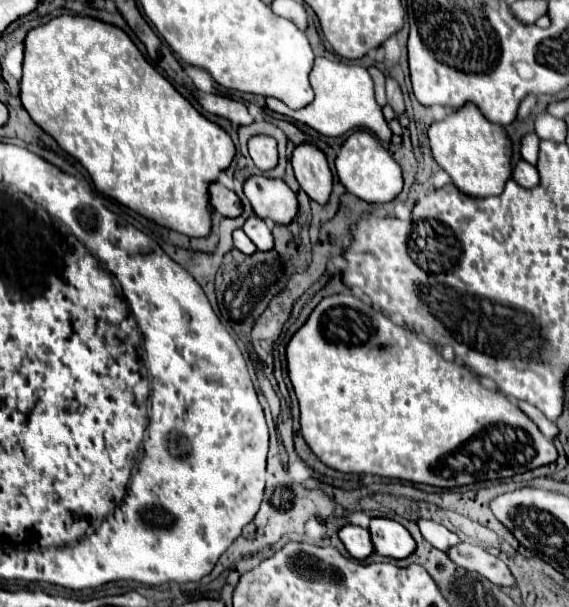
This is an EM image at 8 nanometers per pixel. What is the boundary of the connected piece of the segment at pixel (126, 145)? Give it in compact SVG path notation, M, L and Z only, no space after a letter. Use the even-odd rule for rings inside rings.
M59 16L53 18L51 22L47 22L45 26L33 28L27 38L25 38L25 62L23 62L23 78L21 78L21 104L23 108L29 112L31 120L45 130L57 144L59 148L63 148L67 154L71 154L91 176L95 190L103 196L109 196L113 200L117 200L119 204L131 208L133 212L145 216L147 220L181 232L189 238L207 238L211 234L211 206L209 206L209 184L213 184L219 176L219 172L227 170L233 156L235 156L235 144L231 140L231 136L219 128L217 124L209 122L207 118L203 118L171 84L167 78L163 78L153 66L149 66L149 62L141 56L141 52L137 50L137 46L129 40L129 36L119 30L117 26L99 22L99 20L91 20L91 18L83 18L83 16Z

